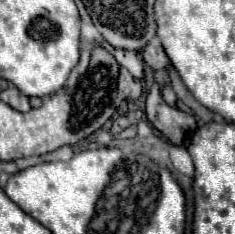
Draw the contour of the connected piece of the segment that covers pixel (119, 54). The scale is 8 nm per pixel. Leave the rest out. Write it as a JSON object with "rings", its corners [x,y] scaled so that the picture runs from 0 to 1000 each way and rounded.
{"rings":[[[430,184],[438,201],[455,201],[481,235],[489,235],[489,252],[506,261],[506,278],[515,286],[532,286],[574,338],[591,338],[591,346],[609,346],[609,261],[566,226],[566,218],[515,218],[515,209],[481,209],[464,184],[447,192],[447,184]]]}

